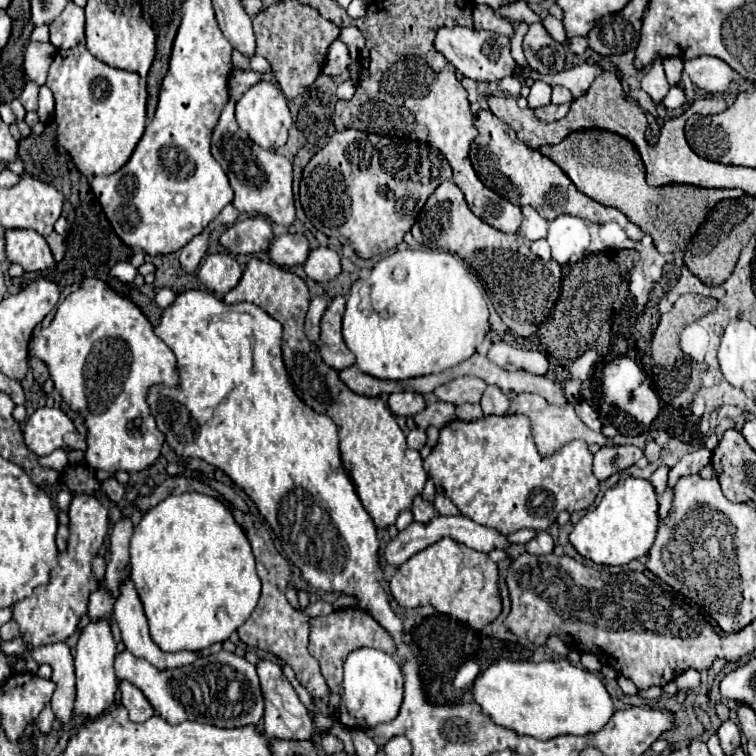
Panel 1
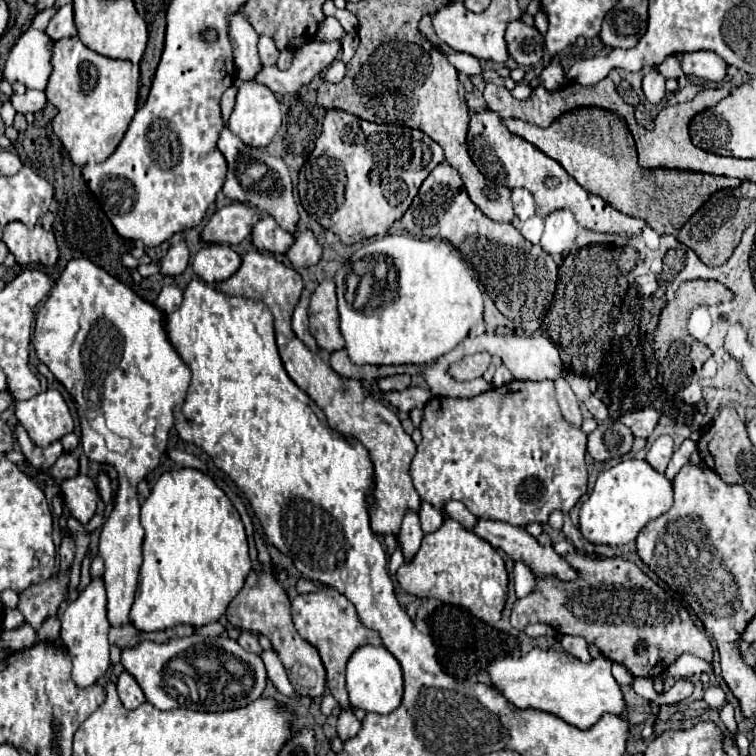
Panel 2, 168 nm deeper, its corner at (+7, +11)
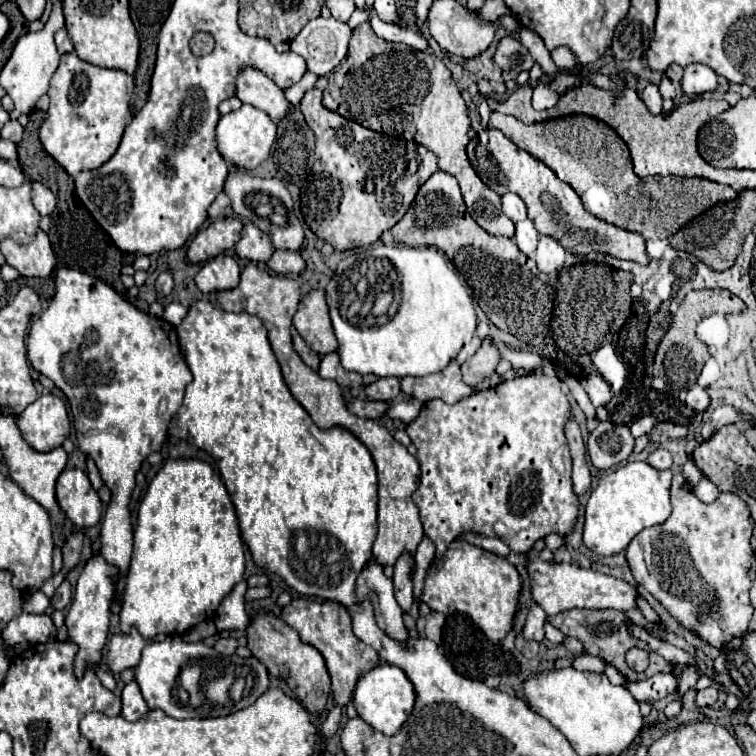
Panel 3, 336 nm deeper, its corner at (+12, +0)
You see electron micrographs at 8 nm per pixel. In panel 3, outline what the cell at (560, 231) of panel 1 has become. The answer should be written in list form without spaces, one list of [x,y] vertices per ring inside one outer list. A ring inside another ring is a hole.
[[[540,236],[538,250],[536,250],[536,262],[540,272],[546,272],[546,274],[558,272],[564,266],[564,256],[566,256],[566,250],[558,240],[554,240],[552,236]]]

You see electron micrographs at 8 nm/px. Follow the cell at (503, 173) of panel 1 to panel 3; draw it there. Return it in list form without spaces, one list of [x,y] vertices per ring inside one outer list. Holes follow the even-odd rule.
[[[486,128],[478,132],[468,148],[468,160],[480,180],[490,186],[498,194],[514,192],[518,194],[524,204],[528,206],[528,218],[536,224],[536,230],[540,234],[548,234],[556,238],[566,250],[574,254],[588,254],[588,252],[606,252],[620,260],[634,260],[638,264],[648,264],[644,238],[636,232],[628,232],[624,228],[618,228],[614,224],[608,224],[590,212],[584,210],[578,194],[562,182],[546,164],[542,164],[538,158],[530,156],[528,152],[520,150],[514,142],[510,142],[500,130]],[[472,144],[476,144],[472,154]]]

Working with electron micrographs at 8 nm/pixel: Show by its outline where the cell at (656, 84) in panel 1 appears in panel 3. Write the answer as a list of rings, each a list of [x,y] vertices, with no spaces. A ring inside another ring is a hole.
[[[648,84],[648,86],[644,88],[644,92],[642,92],[642,100],[644,100],[644,104],[648,106],[648,110],[650,110],[652,114],[660,114],[660,112],[662,112],[662,96],[660,96],[660,92],[658,92],[658,86]]]

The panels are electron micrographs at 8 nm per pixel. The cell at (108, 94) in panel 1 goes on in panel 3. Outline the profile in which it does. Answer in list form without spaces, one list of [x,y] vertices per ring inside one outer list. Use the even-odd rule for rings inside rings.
[[[74,52],[64,54],[50,82],[48,118],[40,128],[44,150],[70,176],[100,168],[112,158],[126,124],[132,120],[129,101],[133,90],[134,77],[126,72],[98,68],[80,60]]]

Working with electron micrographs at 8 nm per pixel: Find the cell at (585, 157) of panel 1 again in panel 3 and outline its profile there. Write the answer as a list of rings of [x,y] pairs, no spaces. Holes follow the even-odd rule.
[[[492,112],[488,126],[498,128],[518,148],[526,150],[528,154],[532,154],[534,158],[544,162],[548,168],[552,168],[554,174],[562,182],[566,182],[574,188],[574,192],[580,196],[584,208],[590,214],[614,224],[618,228],[638,232],[646,240],[670,238],[686,222],[690,222],[692,218],[696,218],[698,214],[708,210],[710,206],[714,206],[718,202],[734,200],[734,190],[730,186],[710,182],[710,180],[704,180],[704,178],[682,178],[682,176],[646,176],[646,178],[638,178],[632,172],[632,160],[630,160],[630,152],[628,152],[628,146],[624,144],[624,140],[608,124],[604,124],[602,120],[596,120],[592,116],[562,116],[562,118],[546,120],[546,122],[540,122],[540,124],[524,124],[524,122],[516,120],[514,116],[504,116],[504,114]]]

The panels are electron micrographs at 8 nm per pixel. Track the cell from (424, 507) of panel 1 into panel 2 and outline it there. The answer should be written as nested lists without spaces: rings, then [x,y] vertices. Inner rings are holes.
[[[409,511],[403,519],[403,525],[401,525],[401,531],[397,537],[399,547],[403,551],[403,557],[405,557],[405,563],[409,563],[413,559],[413,555],[419,551],[421,539],[423,539],[423,531],[419,525],[419,517],[417,517],[417,513]]]

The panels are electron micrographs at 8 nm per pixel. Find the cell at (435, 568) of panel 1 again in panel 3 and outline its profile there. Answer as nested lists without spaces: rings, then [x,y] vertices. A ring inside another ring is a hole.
[[[458,538],[448,546],[446,554],[430,566],[424,578],[420,602],[442,614],[468,614],[472,622],[486,634],[488,640],[500,642],[512,628],[518,592],[520,576],[506,558],[486,552],[484,548],[472,546]]]

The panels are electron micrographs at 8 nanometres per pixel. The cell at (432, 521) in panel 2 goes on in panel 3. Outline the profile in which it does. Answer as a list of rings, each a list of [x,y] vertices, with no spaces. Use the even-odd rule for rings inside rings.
[[[424,536],[416,548],[414,560],[416,560],[416,572],[414,572],[414,600],[418,602],[418,596],[422,592],[422,584],[424,584],[424,576],[426,570],[430,568],[430,562],[434,560],[436,554],[436,546],[432,544],[432,540],[428,536]]]

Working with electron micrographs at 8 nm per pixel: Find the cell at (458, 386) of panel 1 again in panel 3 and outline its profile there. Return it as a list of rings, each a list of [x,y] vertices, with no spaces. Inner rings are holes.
[[[488,338],[484,340],[484,344],[480,346],[480,350],[468,358],[464,364],[462,364],[462,380],[468,384],[468,386],[476,386],[480,384],[486,376],[494,374],[494,368],[500,360],[500,354],[498,354],[498,348],[494,344],[488,342]]]

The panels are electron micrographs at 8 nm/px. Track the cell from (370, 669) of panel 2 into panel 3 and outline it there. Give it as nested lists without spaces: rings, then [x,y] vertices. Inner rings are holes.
[[[380,662],[376,668],[364,672],[356,682],[354,708],[366,724],[370,724],[374,730],[382,734],[388,734],[388,736],[396,734],[406,722],[406,718],[410,716],[412,706],[414,706],[414,686],[398,666]]]

